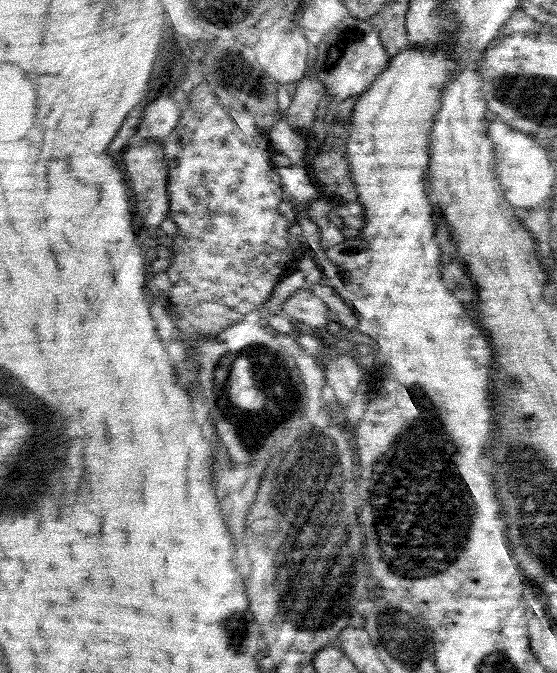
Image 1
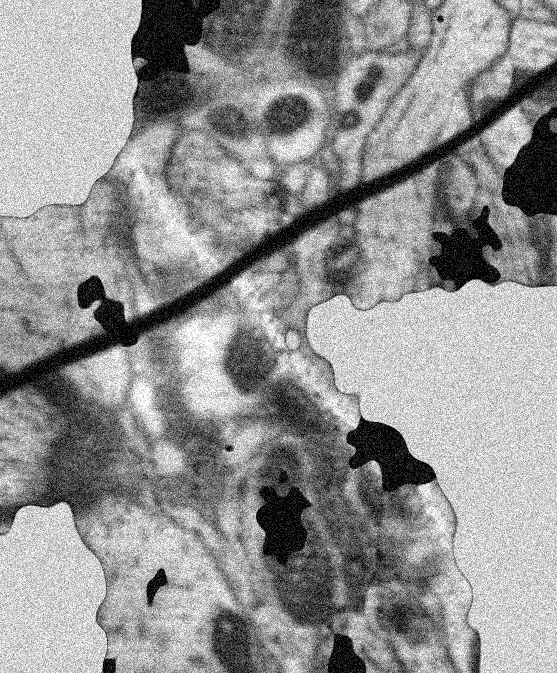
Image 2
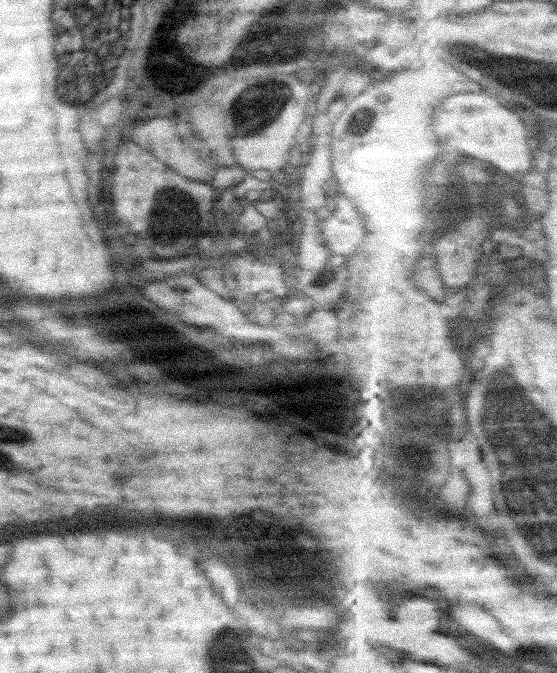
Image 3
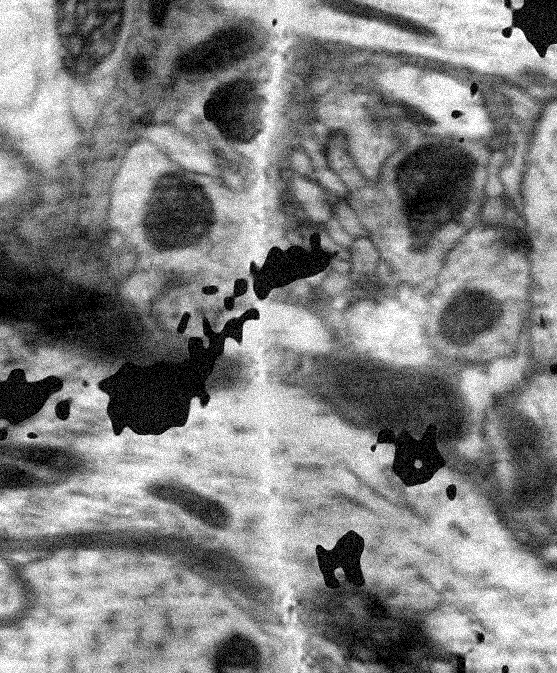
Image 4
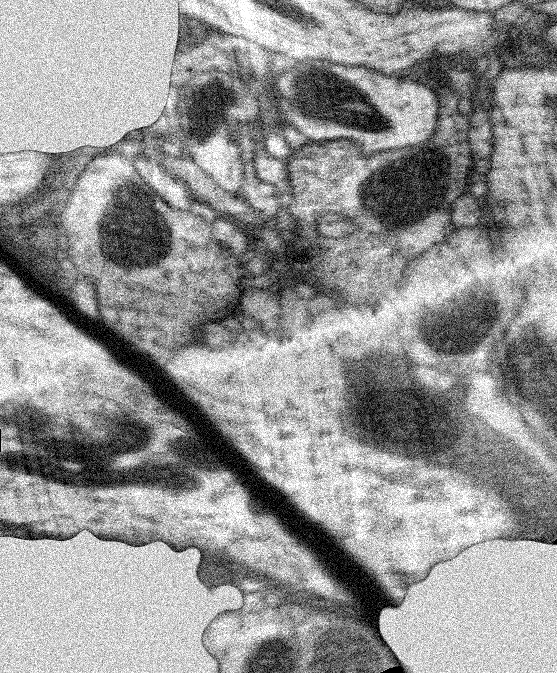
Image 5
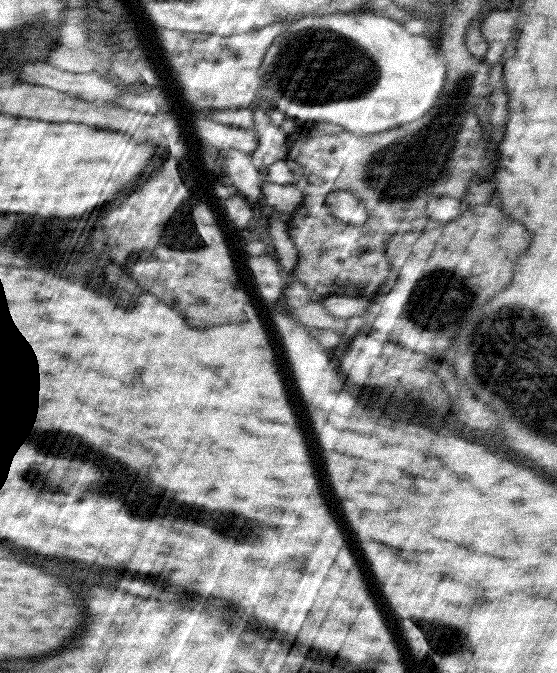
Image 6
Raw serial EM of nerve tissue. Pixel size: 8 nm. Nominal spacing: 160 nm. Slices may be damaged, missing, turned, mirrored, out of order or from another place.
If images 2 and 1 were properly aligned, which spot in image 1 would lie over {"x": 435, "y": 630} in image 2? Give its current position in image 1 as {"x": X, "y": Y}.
{"x": 437, "y": 661}

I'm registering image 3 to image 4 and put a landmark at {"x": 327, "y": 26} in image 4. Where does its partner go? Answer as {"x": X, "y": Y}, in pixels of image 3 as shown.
{"x": 337, "y": 53}

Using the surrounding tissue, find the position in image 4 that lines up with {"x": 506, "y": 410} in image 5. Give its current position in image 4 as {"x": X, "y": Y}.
{"x": 518, "y": 396}

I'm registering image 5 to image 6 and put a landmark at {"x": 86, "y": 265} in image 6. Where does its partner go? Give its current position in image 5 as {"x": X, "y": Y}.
{"x": 32, "y": 261}

